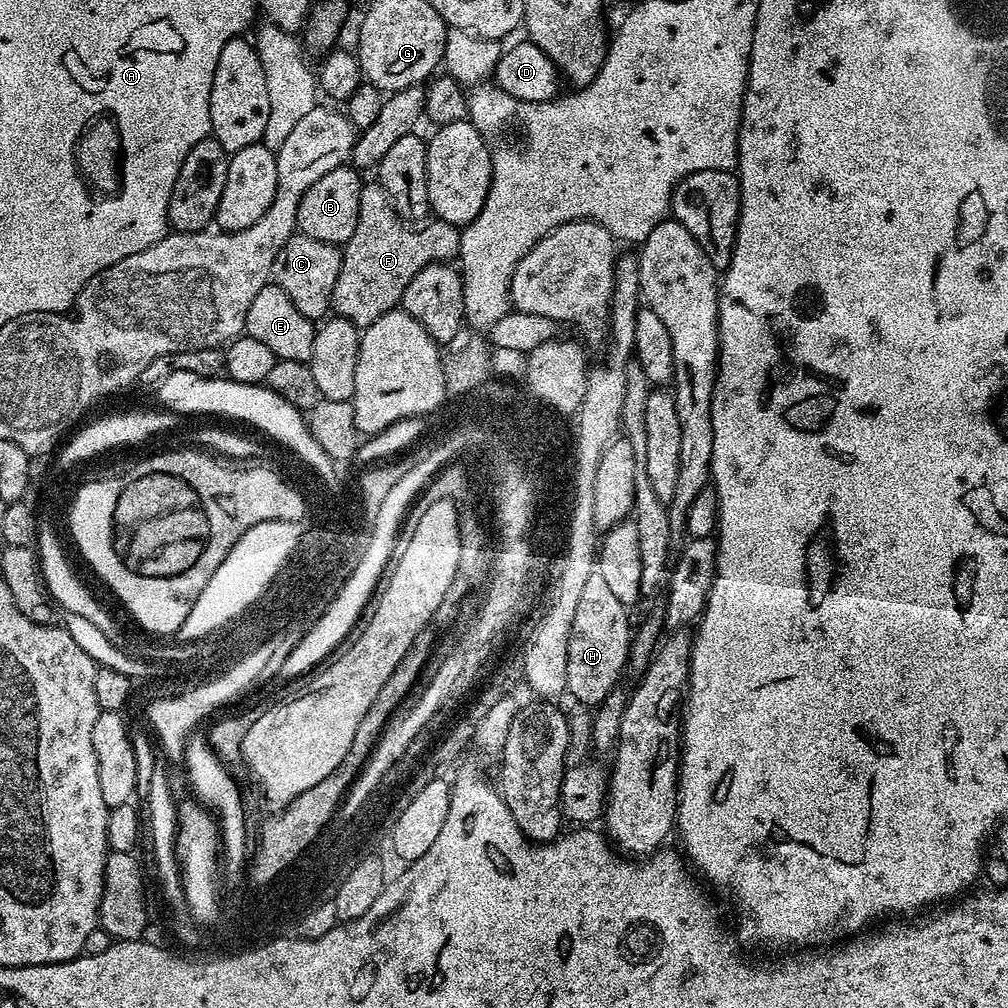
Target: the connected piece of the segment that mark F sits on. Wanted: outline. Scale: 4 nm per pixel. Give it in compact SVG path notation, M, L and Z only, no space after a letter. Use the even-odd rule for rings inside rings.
M365 183L358 202L358 226L342 248L342 266L338 270L338 282L334 282L331 311L361 330L378 322L382 314L393 311L399 305L402 294L406 286L410 286L410 278L414 278L414 274L431 264L452 262L459 257L460 233L461 229L457 225L448 224L444 220L433 219L420 227L405 222L394 210L386 190L381 188L379 183Z

